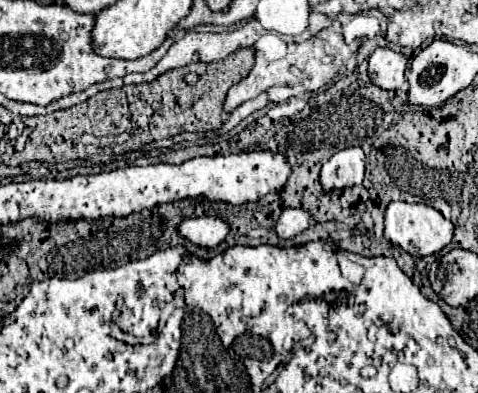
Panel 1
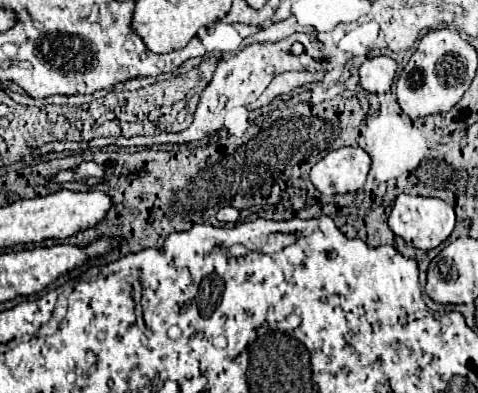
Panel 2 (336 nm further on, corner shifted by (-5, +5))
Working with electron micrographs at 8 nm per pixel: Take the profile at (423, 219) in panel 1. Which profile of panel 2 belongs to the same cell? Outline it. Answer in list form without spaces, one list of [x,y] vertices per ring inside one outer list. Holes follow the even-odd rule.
[[[399,194],[393,210],[389,214],[389,228],[401,236],[407,244],[421,248],[421,250],[433,250],[441,242],[449,238],[455,226],[455,212],[453,208],[441,200],[441,198],[423,198],[423,196],[409,196],[409,194]]]

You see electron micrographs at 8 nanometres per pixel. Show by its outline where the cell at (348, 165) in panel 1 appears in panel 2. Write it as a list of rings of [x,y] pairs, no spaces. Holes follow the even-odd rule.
[[[345,146],[319,160],[311,168],[309,176],[321,194],[357,192],[365,184],[369,166],[371,158],[363,148]]]

